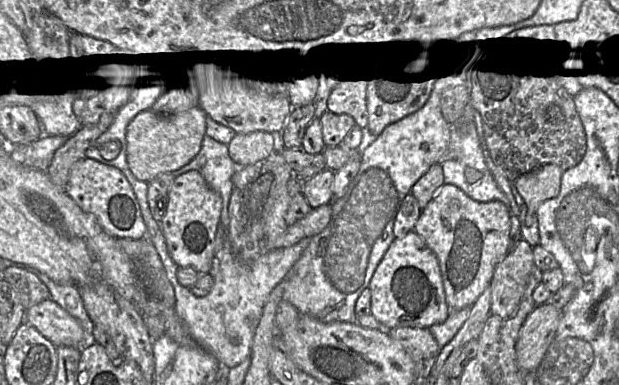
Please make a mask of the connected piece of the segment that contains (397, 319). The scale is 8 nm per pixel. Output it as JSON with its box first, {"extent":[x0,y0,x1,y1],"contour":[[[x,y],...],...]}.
{"extent":[368,230,451,329],"contour":[[[414,230],[393,240],[378,264],[368,289],[371,294],[370,313],[380,323],[381,329],[428,328],[443,323],[451,312],[438,260]]]}

